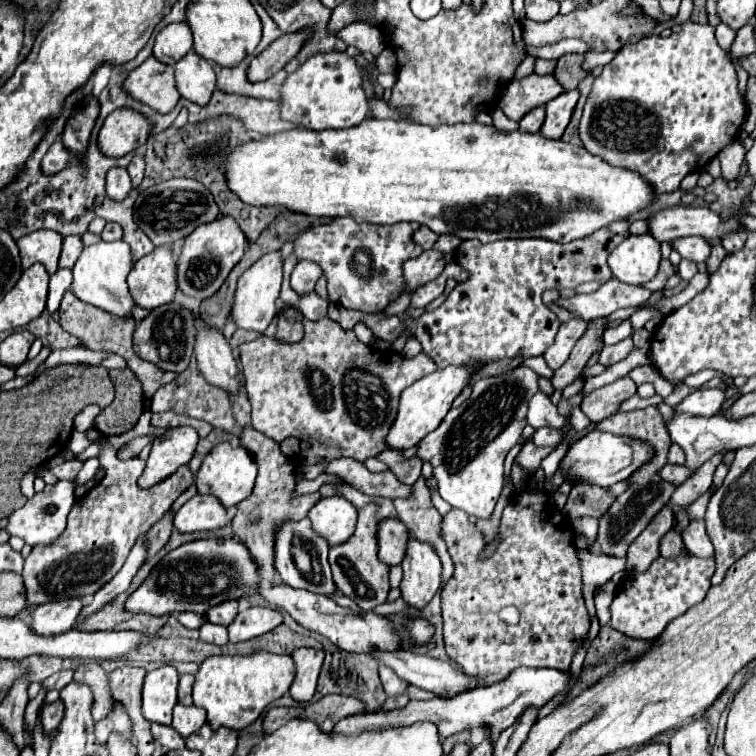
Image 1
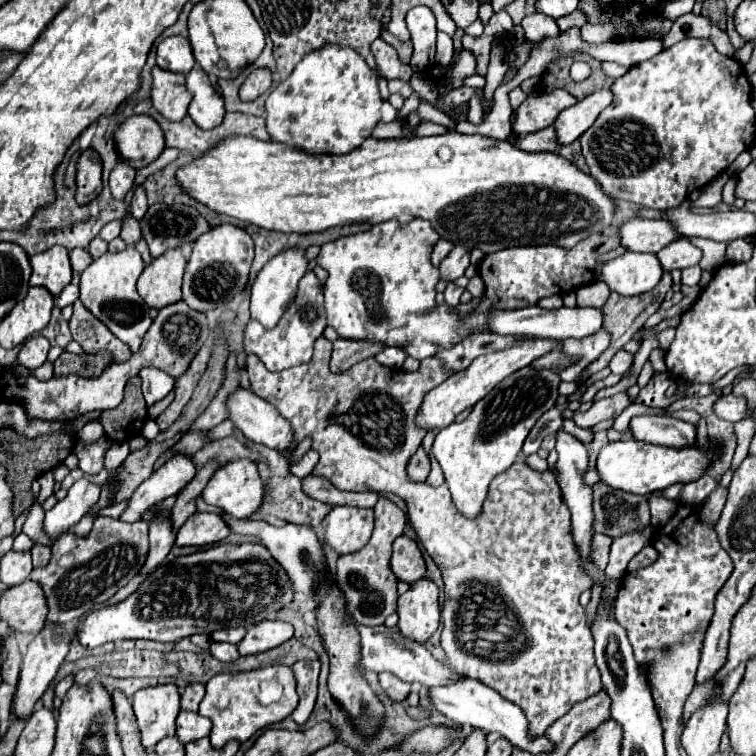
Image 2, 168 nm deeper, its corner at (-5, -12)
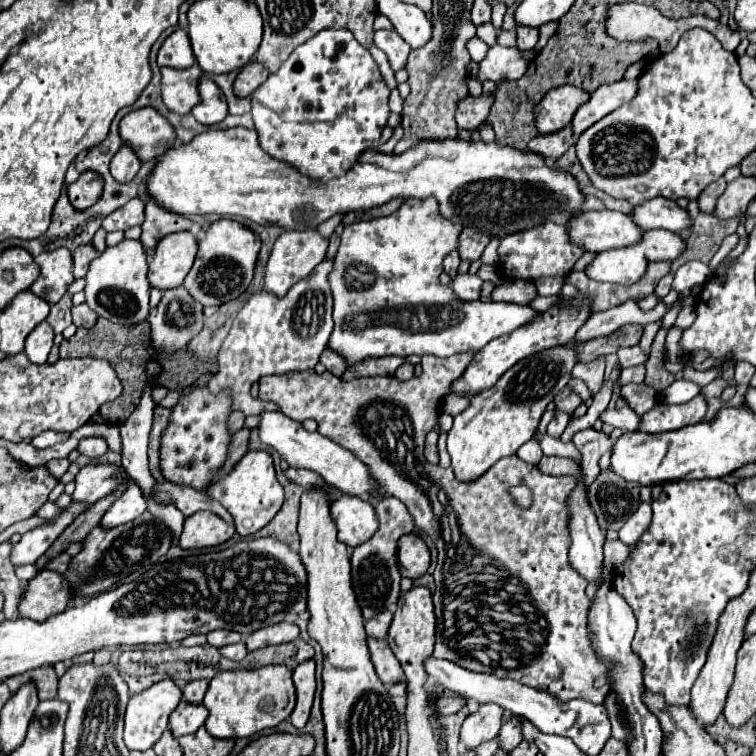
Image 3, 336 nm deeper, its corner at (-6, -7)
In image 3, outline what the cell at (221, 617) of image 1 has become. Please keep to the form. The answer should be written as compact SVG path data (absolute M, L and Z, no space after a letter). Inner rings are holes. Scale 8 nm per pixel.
M212 631L212 633L208 633L208 643L212 647L226 647L226 645L232 645L238 641L242 641L242 635L238 635L236 631Z

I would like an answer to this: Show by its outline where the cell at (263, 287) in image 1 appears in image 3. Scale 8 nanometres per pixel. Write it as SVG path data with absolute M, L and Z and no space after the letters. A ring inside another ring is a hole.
M316 229L284 231L272 247L272 255L268 259L264 275L264 289L282 297L294 283L302 281L314 271L314 267L326 257L326 249L328 249L328 239L324 239Z

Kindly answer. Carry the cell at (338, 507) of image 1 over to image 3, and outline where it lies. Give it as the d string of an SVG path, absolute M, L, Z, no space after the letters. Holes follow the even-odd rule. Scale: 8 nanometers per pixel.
M348 495L334 499L332 517L338 525L338 539L348 547L358 547L378 529L376 511L366 499L354 499Z

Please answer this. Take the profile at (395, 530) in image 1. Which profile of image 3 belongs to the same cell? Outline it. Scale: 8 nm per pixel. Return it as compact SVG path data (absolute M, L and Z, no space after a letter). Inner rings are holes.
M416 533L402 535L398 541L398 561L402 577L422 577L430 567L430 549Z

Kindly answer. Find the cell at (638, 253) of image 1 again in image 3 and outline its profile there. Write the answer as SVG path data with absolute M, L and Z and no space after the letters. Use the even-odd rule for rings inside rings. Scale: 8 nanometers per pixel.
M650 229L650 231L644 231L642 239L638 243L634 243L634 245L606 249L606 251L596 253L596 257L592 259L592 263L586 265L584 273L590 279L594 279L594 281L632 285L644 275L648 263L651 261L662 261L662 259L672 261L672 259L676 259L682 253L682 247L684 247L684 241L676 233L662 229Z

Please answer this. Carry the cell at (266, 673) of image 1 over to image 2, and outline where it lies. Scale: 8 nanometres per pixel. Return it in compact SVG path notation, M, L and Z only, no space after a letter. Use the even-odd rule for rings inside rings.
M265 666L259 670L251 670L251 672L237 672L237 674L217 674L207 682L207 694L199 704L199 714L207 716L213 722L213 730L209 734L213 748L223 748L229 740L237 740L237 742L245 742L249 740L255 732L281 722L283 718L287 718L293 708L297 706L297 680L295 674L289 666ZM263 678L275 678L277 682L283 684L285 692L283 698L277 704L269 704L263 706L257 700L259 694L259 682Z

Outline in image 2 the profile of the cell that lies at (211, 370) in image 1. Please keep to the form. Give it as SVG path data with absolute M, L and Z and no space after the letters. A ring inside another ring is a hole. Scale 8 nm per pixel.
M237 388L225 400L229 420L253 442L265 444L279 452L289 450L293 440L293 430L279 416L279 412L269 406L255 392Z

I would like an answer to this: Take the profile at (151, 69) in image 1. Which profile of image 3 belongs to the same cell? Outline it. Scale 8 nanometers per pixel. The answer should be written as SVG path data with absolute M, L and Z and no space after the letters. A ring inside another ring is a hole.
M192 65L188 69L162 69L162 99L164 105L174 113L190 113L194 105L200 103L198 81L202 77L202 69Z

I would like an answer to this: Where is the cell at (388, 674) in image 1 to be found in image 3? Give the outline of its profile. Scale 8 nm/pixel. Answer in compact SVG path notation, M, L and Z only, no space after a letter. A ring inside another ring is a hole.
M368 637L368 647L370 647L370 657L372 663L376 667L378 677L382 679L384 685L390 685L394 681L402 679L402 667L398 663L398 659L394 657L394 653L390 651L388 643L376 637Z

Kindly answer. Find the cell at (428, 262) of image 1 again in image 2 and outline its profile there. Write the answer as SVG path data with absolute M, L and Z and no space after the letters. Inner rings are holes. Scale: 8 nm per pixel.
M455 246L449 252L449 256L439 264L441 280L445 280L445 282L457 280L459 276L463 276L463 272L465 272L467 266L469 266L469 250L461 248L461 246Z

